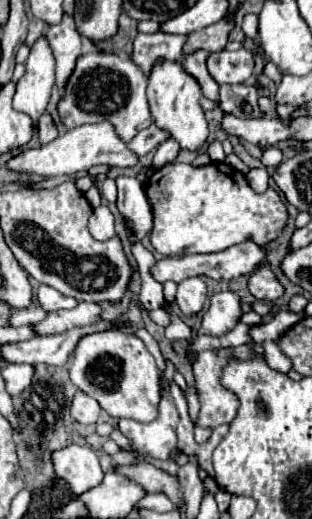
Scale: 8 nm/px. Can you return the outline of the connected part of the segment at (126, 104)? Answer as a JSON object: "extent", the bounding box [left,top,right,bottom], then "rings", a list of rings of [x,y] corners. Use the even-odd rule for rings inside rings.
{"extent":[59,53,153,141],"rings":[[[89,53],[77,61],[77,67],[65,87],[65,95],[59,101],[61,121],[75,129],[85,123],[111,121],[123,141],[131,141],[141,129],[153,123],[147,97],[147,75],[131,59],[121,59],[115,53]]]}

